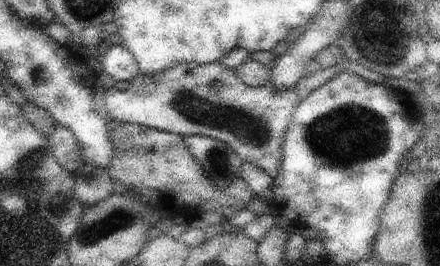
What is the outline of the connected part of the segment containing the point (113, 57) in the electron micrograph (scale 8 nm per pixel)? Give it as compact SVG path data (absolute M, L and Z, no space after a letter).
M122 43L111 44L100 59L105 72L109 73L117 82L119 80L130 81L140 73L138 61Z

